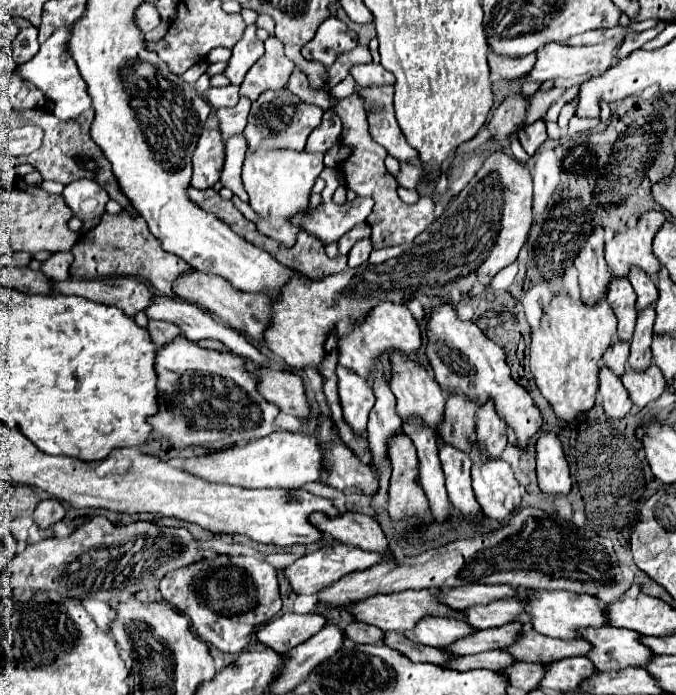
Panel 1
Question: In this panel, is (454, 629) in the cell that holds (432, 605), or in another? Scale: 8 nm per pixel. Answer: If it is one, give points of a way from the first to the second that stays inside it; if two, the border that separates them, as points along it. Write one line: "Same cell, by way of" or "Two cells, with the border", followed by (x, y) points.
Two cells, with the border (404, 633), (415, 629), (415, 626), (421, 620), (425, 620), (428, 617), (453, 617), (460, 621), (465, 620)

